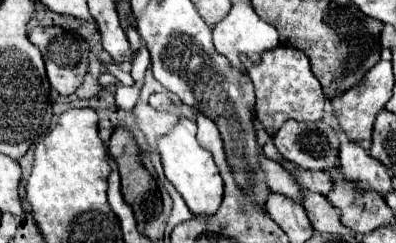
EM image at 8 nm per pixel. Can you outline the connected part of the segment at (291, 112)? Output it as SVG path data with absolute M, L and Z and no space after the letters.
M278 45L270 51L264 51L260 63L252 63L250 59L242 57L242 63L254 83L256 89L256 119L264 127L264 131L274 137L274 133L288 121L320 121L324 109L324 93L320 81L310 71L308 57L288 45Z

